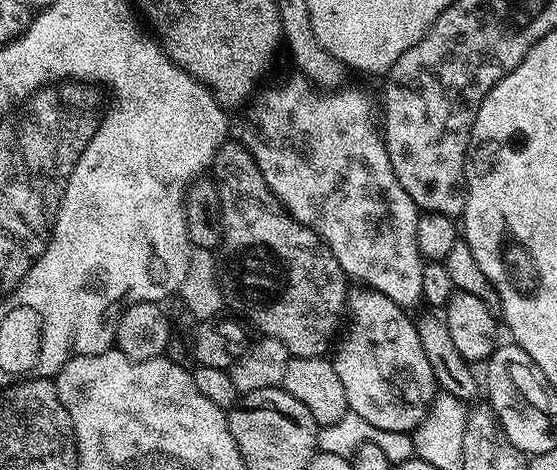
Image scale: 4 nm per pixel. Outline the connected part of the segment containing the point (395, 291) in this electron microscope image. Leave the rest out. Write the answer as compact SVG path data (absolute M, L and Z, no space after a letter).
M300 72L294 74L293 78L288 78L285 82L278 83L277 86L268 86L264 91L261 89L250 102L252 111L248 114L248 122L252 125L252 139L247 139L246 145L248 151L255 156L256 163L266 180L266 184L275 192L276 197L288 207L288 213L296 221L304 222L307 226L319 230L321 238L327 242L334 252L334 256L344 270L345 275L352 276L352 274L357 274L364 281L361 283L365 287L390 296L390 300L394 300L394 304L399 306L413 308L412 306L421 305L422 268L424 267L424 262L420 257L420 249L416 240L421 211L417 209L414 200L410 200L410 194L406 192L406 188L402 188L402 184L398 184L398 176L394 176L394 168L390 164L390 152L384 147L383 139L378 133L377 115L376 118L372 115L371 100L368 99L364 91L357 90L354 86L350 87L350 84L333 92L325 92L313 86L304 74Z

